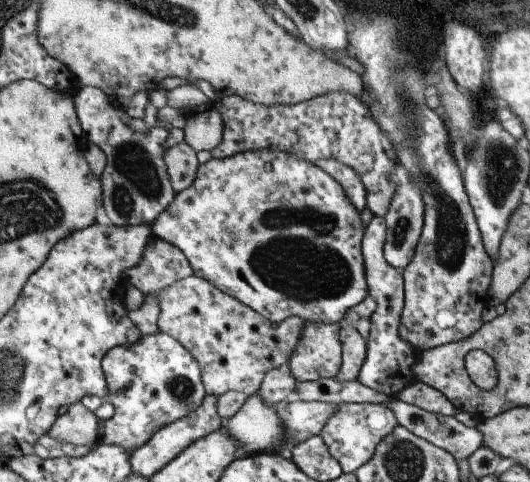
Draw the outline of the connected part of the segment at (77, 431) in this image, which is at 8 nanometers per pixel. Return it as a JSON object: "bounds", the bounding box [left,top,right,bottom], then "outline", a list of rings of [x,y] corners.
{"bounds":[45,402,100,447],"outline":[[[73,402],[64,408],[49,427],[45,436],[56,441],[92,447],[99,438],[100,422],[81,402]]]}

